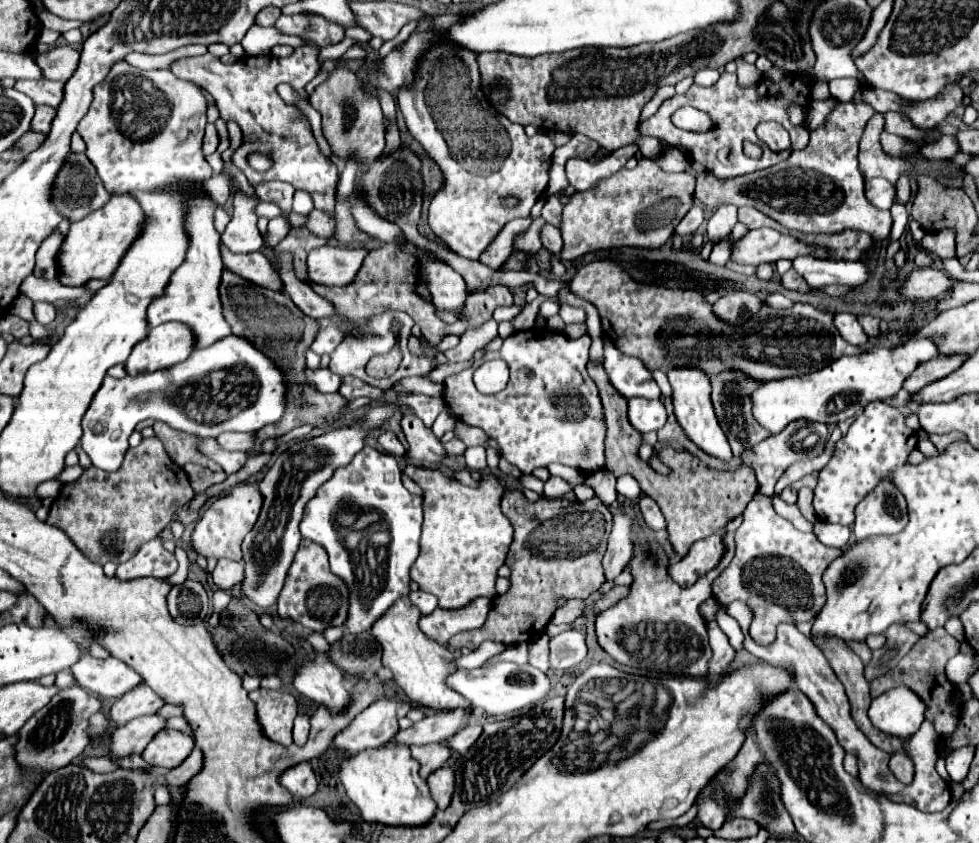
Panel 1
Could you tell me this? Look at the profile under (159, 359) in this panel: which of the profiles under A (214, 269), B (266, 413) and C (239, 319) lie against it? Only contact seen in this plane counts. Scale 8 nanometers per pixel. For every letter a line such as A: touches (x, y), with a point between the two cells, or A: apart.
A: touches (180, 323)
B: touches (161, 369)
C: apart

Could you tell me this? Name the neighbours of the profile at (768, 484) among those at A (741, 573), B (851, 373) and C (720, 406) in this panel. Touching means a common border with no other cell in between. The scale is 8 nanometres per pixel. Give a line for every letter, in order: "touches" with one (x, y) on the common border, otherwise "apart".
A: touches (764, 494)
B: touches (802, 419)
C: touches (753, 445)

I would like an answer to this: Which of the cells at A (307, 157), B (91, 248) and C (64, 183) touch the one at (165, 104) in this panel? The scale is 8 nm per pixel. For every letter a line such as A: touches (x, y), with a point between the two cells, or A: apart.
A: touches (189, 80)
B: touches (120, 193)
C: touches (97, 174)

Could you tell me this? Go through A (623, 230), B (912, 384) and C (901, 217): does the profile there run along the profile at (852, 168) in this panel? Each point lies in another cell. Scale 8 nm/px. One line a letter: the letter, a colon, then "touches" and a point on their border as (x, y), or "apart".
A: touches (693, 193)
B: apart
C: touches (892, 223)

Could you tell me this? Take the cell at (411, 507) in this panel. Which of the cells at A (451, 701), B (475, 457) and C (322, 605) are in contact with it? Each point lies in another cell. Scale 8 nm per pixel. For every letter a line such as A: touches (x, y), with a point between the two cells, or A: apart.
A: touches (387, 611)
B: apart
C: touches (333, 573)

